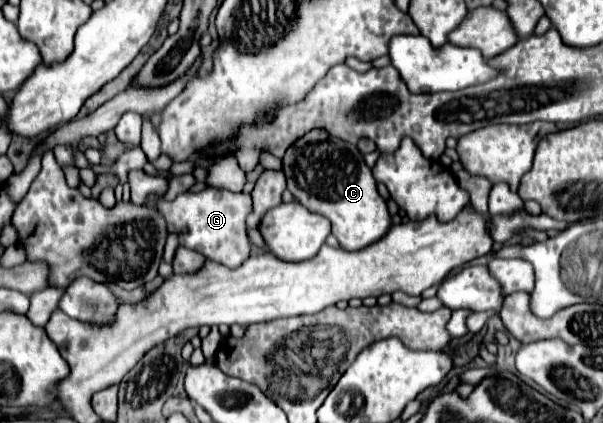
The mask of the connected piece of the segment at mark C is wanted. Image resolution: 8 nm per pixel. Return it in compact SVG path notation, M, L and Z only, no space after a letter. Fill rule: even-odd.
M314 129L314 133L306 133L306 137L302 137L302 141L296 141L294 147L290 147L286 151L282 163L284 163L284 175L288 179L288 191L306 209L310 209L312 213L324 215L332 223L332 235L340 241L342 249L360 251L360 249L380 241L390 231L392 221L390 221L386 201L376 191L372 171L366 167L362 153L354 145L338 141L334 137L328 137L328 133Z

